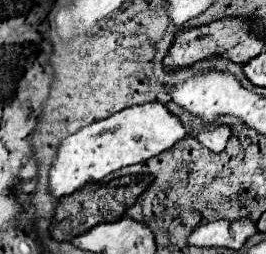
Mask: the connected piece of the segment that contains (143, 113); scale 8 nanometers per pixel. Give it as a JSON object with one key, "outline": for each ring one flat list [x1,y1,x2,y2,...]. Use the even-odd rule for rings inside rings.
{"outline":[[143,103,123,109,107,119,91,123,59,145,57,159,51,167,49,185,55,197,71,195,73,191,81,189,85,183,101,181,105,175,123,169,127,165,135,165,155,157,167,149,171,149,177,141,187,137,185,127,181,125,179,117,173,115,163,103]]}

